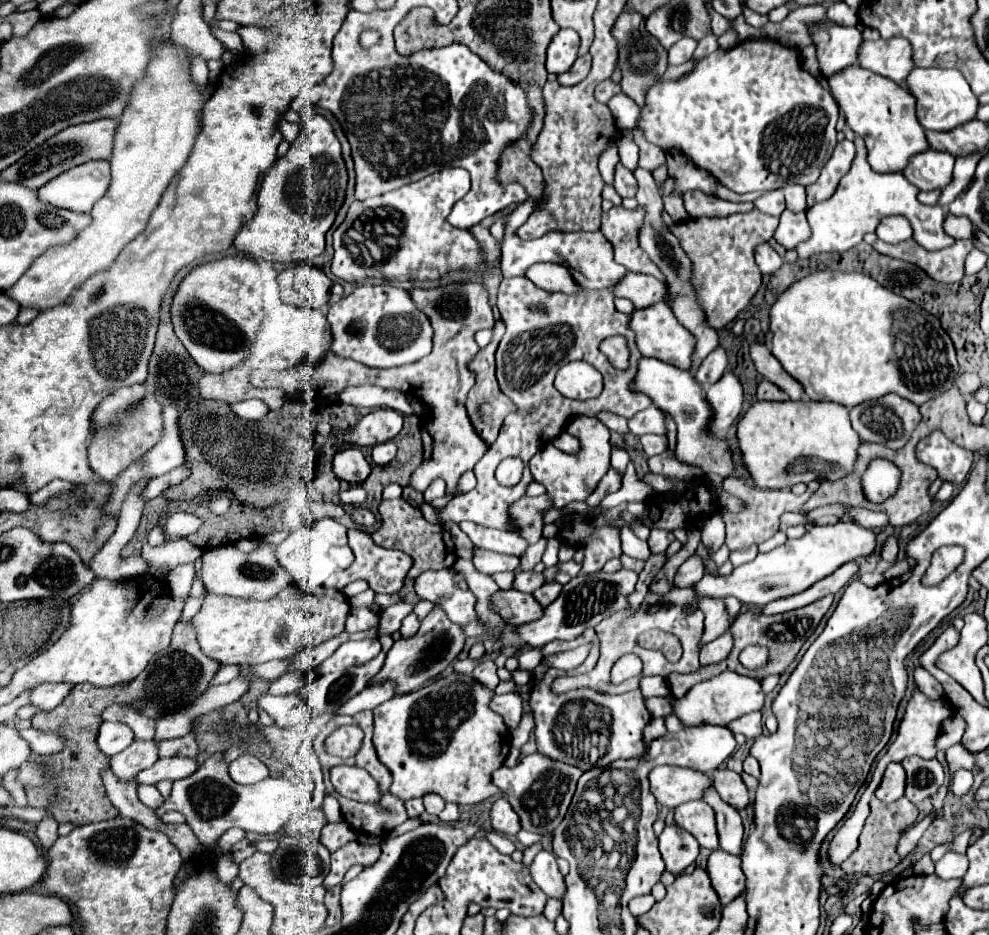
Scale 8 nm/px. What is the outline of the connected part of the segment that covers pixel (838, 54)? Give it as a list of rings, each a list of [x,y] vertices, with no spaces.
[[[825,20],[823,24],[811,24],[809,34],[817,48],[817,60],[823,76],[831,76],[851,64],[857,64],[857,48],[863,40],[859,28],[847,28]]]

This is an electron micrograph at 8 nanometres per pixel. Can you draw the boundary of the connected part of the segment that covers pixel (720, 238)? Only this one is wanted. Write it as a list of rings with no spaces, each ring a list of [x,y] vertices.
[[[755,208],[747,214],[735,214],[727,218],[689,218],[669,226],[669,232],[679,238],[681,248],[693,264],[691,288],[709,328],[721,330],[729,326],[759,290],[761,272],[755,264],[753,250],[757,244],[773,238],[777,222],[777,218]]]

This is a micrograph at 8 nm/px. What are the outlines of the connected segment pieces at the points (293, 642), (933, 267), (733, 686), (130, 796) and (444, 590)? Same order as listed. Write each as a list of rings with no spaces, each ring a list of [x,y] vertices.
[[[289,586],[275,600],[255,602],[231,596],[207,594],[203,608],[193,618],[201,650],[219,664],[253,666],[275,658],[293,658],[303,648],[319,646],[337,636],[349,612],[349,600],[339,590],[317,588],[313,594]]]
[[[877,240],[873,248],[885,256],[911,262],[917,268],[921,268],[931,280],[939,284],[955,284],[963,278],[963,262],[965,256],[971,252],[973,242],[971,240],[955,240],[955,244],[929,252],[921,248],[917,242],[907,240],[901,244],[885,244]]]
[[[723,672],[719,676],[713,676],[707,682],[699,682],[693,688],[687,690],[683,698],[673,698],[673,712],[683,722],[683,726],[693,724],[717,724],[727,726],[731,720],[749,714],[753,710],[761,710],[765,704],[765,692],[761,688],[761,680],[751,676],[741,676],[737,672]]]
[[[109,768],[103,772],[103,782],[107,788],[107,796],[111,796],[111,804],[119,812],[117,814],[119,818],[131,818],[149,830],[161,832],[161,820],[155,816],[155,812],[151,808],[147,808],[139,802],[135,784],[123,784],[123,782],[115,780],[115,776]]]
[[[453,568],[423,572],[423,576],[415,580],[415,592],[421,600],[437,604],[449,616],[449,620],[461,626],[467,638],[485,636],[489,632],[489,627],[479,620],[479,614],[475,610],[475,594],[471,590],[459,588],[455,576],[457,572]]]

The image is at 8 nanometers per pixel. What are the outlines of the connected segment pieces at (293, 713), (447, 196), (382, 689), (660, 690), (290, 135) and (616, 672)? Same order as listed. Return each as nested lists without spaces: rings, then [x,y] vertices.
[[[297,692],[285,696],[263,694],[259,696],[259,708],[263,708],[275,720],[277,726],[293,726],[303,718],[311,716],[311,706]]]
[[[443,168],[431,176],[425,176],[419,182],[405,184],[399,190],[387,192],[377,198],[369,198],[365,202],[353,202],[347,210],[345,222],[333,232],[333,264],[331,272],[345,282],[361,282],[365,278],[377,280],[433,280],[451,268],[473,268],[479,270],[481,252],[477,240],[469,234],[469,230],[451,228],[447,224],[447,214],[453,204],[469,192],[469,172],[463,168]]]
[[[389,682],[385,684],[379,684],[379,686],[373,686],[373,688],[365,688],[363,692],[359,692],[357,696],[353,696],[351,700],[347,700],[345,704],[341,704],[339,708],[333,710],[333,716],[343,716],[343,714],[349,714],[353,716],[355,712],[361,712],[361,710],[367,710],[367,708],[377,708],[379,704],[383,704],[385,700],[393,698],[395,692],[393,692],[393,686]]]
[[[643,676],[641,678],[641,692],[645,698],[651,696],[667,696],[669,694],[669,686],[667,680],[661,676]]]
[[[281,120],[279,128],[281,128],[281,134],[283,134],[283,138],[285,138],[287,142],[295,142],[295,138],[297,138],[297,134],[299,134],[299,124],[289,124],[287,120]]]
[[[626,654],[622,656],[611,669],[611,682],[620,684],[628,678],[641,676],[643,664],[640,658],[634,654]]]

